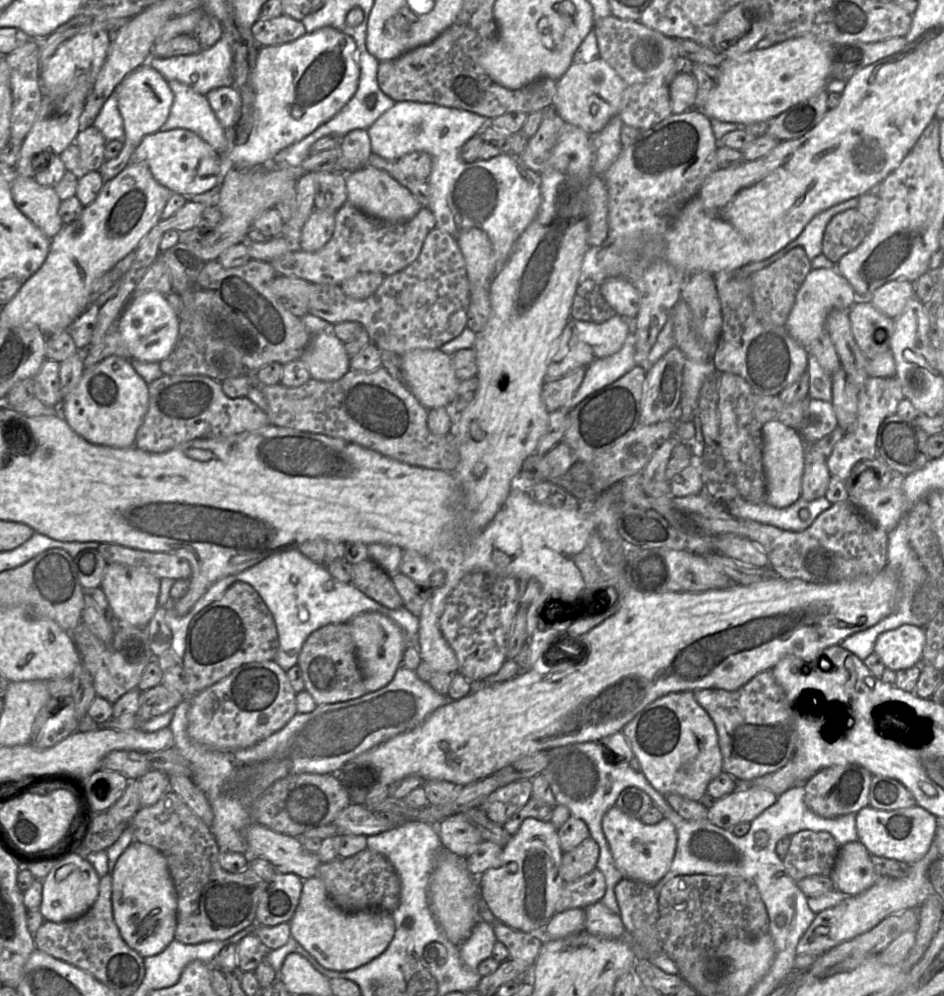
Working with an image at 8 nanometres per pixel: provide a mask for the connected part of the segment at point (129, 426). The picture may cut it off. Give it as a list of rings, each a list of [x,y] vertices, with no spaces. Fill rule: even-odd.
[[[110,356],[95,367],[84,370],[78,385],[60,405],[60,414],[87,442],[124,449],[134,446],[148,406],[148,384],[136,373],[130,360]]]

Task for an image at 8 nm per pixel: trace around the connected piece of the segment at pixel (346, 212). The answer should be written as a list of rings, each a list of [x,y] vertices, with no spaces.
[[[347,201],[336,212],[333,235],[320,250],[306,252],[294,248],[273,259],[270,264],[280,275],[297,277],[313,284],[341,285],[346,279],[361,272],[389,276],[405,269],[417,259],[425,238],[435,226],[435,216],[427,207],[422,207],[408,221],[388,222],[364,213]]]

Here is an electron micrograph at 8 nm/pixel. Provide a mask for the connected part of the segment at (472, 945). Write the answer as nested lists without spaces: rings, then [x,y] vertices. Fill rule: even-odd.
[[[478,920],[473,933],[459,946],[460,957],[469,969],[476,971],[479,964],[489,958],[497,941],[491,923]]]

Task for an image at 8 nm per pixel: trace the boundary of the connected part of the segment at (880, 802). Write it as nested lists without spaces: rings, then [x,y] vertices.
[[[873,775],[869,789],[869,805],[878,810],[895,810],[917,805],[911,793],[900,781]]]

